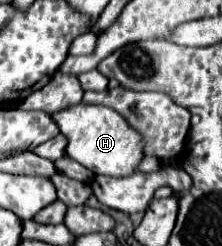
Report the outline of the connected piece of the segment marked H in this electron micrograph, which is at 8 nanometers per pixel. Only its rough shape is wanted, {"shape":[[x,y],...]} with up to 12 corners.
{"shape":[[110,107],[50,115],[66,155],[96,175],[126,177],[142,137]]}

